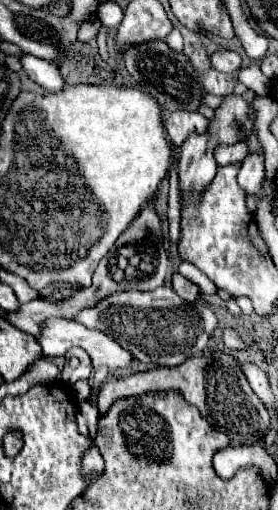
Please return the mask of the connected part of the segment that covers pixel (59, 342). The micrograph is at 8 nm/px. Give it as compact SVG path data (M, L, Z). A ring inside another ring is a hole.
M59 318L47 320L45 326L43 326L43 334L41 334L41 338L37 338L37 342L39 342L41 348L43 348L43 356L45 356L45 358L65 356L65 352L67 352L69 348L79 346L79 348L87 350L87 354L91 356L91 360L93 360L93 364L95 364L95 370L97 370L101 364L105 364L107 368L113 370L113 368L127 368L127 366L133 362L131 354L129 354L127 350L123 350L111 336L107 336L107 334L101 332L101 330L91 330L91 328L87 328L87 326L83 326L83 324L75 322L75 320L59 320Z

